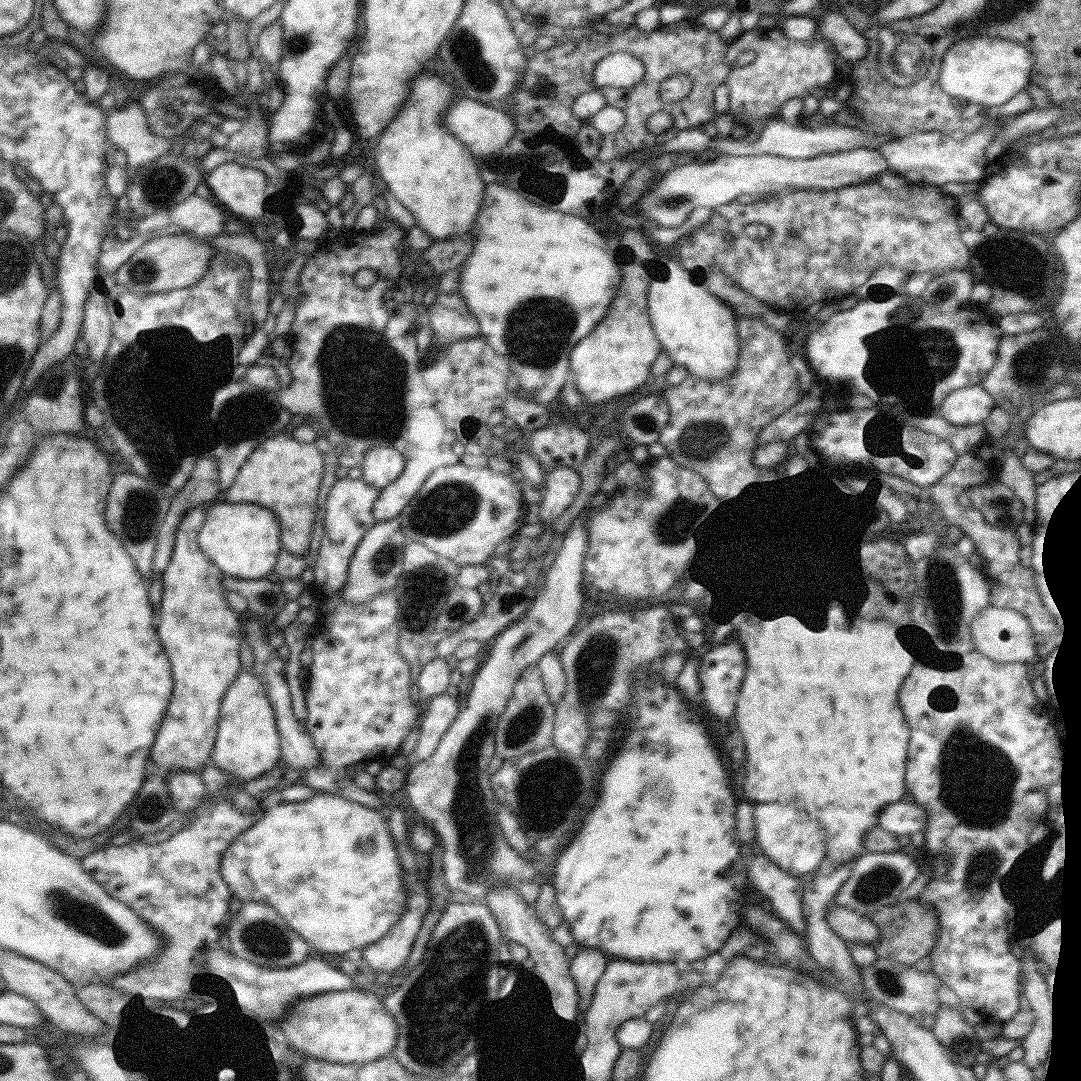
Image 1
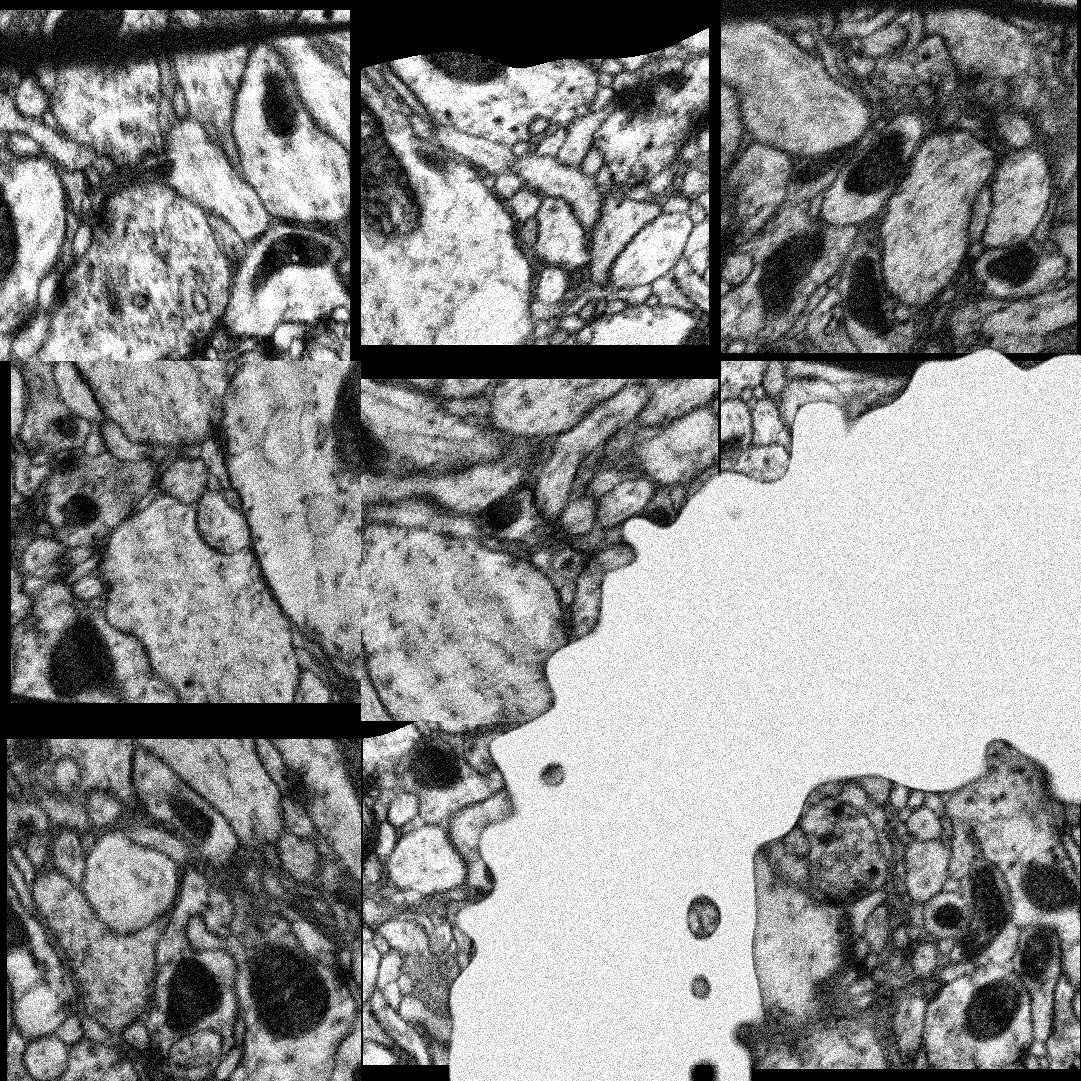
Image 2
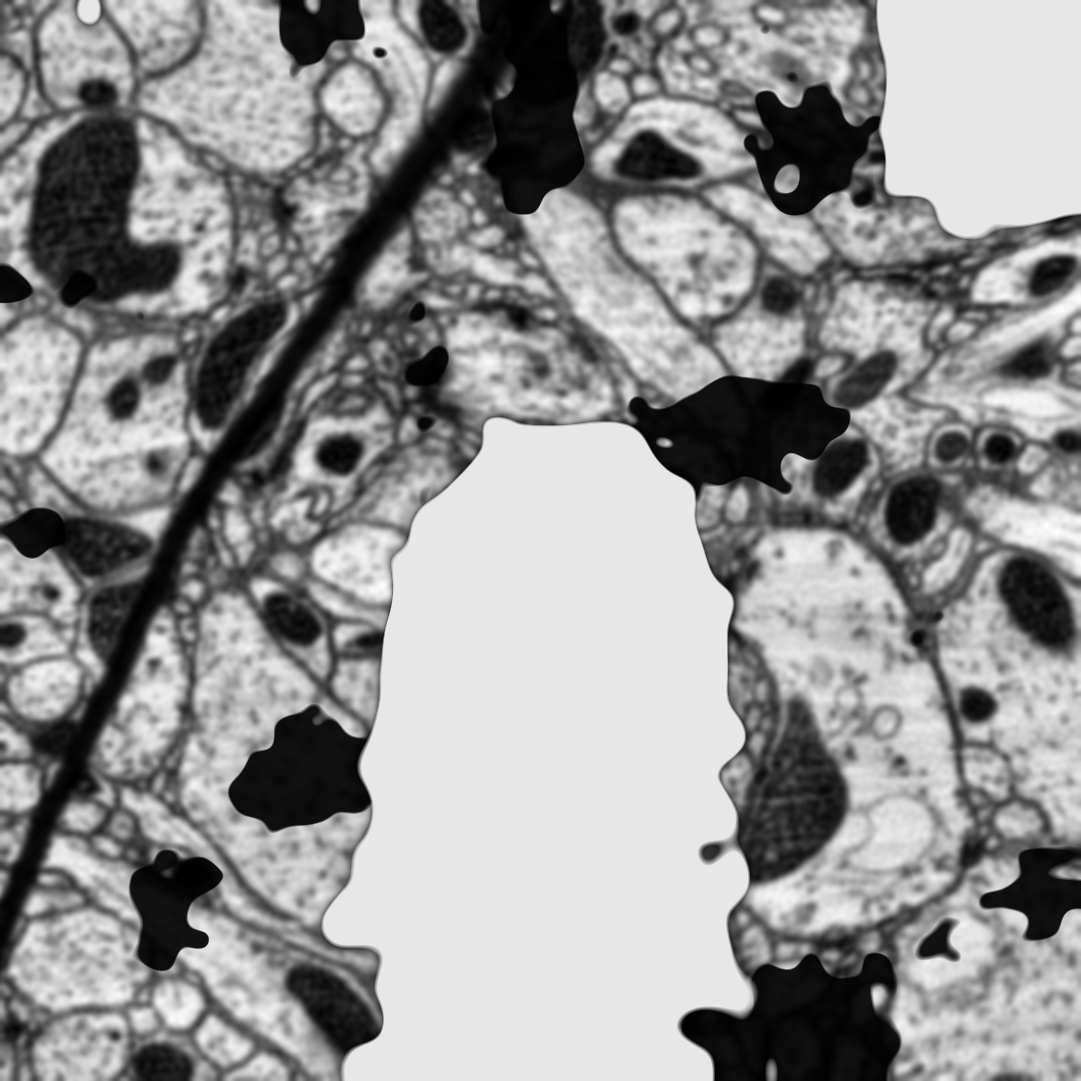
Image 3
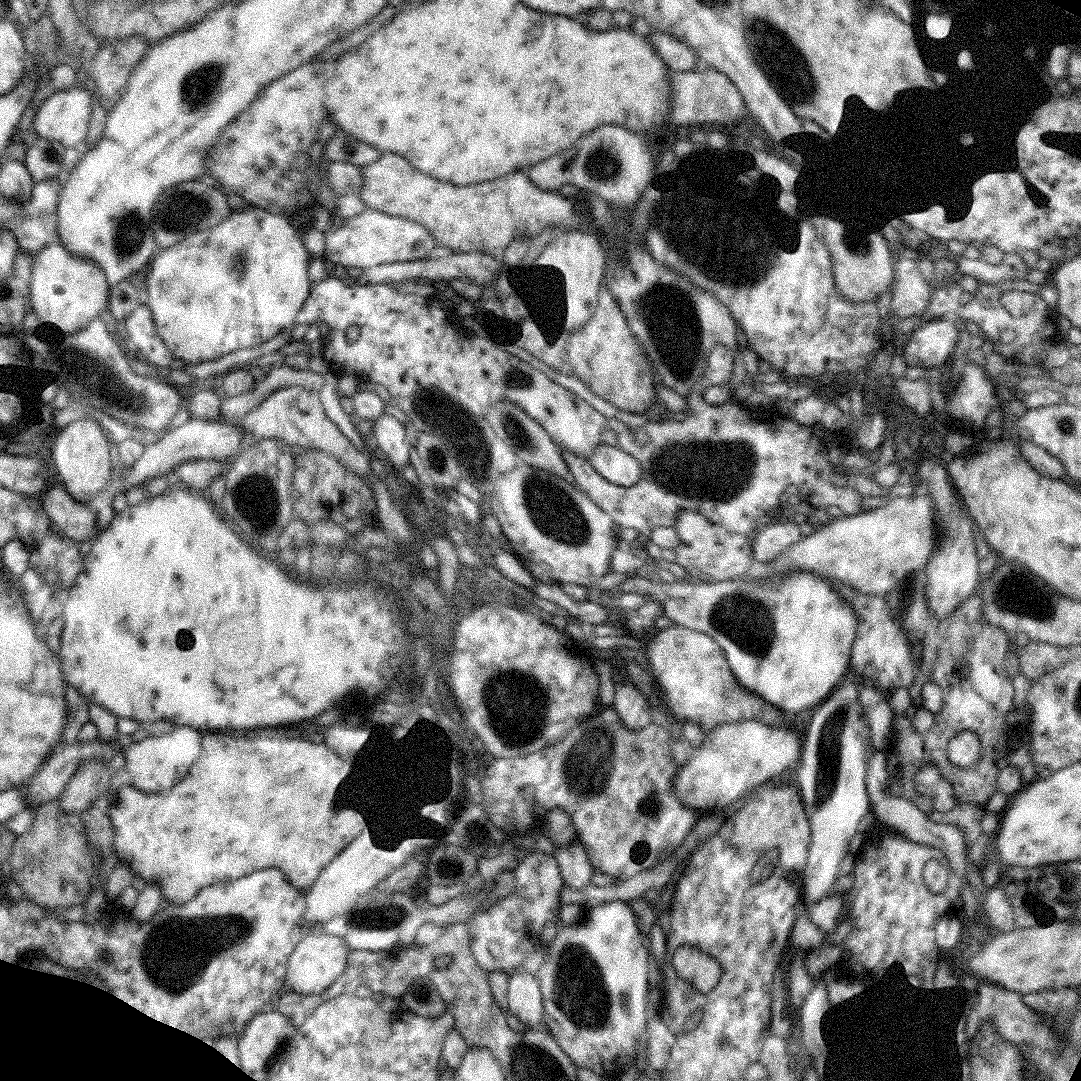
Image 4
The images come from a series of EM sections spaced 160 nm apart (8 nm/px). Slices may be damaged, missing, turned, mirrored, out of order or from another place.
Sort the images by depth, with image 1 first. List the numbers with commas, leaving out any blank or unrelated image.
1, 4, 2, 3

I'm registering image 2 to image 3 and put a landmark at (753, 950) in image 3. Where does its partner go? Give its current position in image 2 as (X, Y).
(370, 1011)

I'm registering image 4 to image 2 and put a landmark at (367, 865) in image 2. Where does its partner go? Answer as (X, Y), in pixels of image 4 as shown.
(23, 354)

